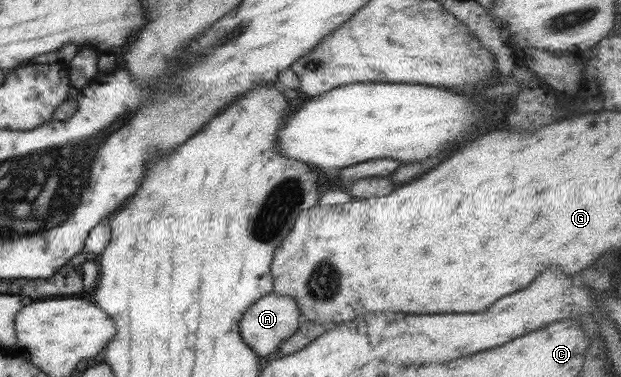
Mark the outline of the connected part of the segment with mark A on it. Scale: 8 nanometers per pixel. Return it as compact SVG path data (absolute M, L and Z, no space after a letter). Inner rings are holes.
M269 293L257 299L242 314L242 319L239 319L238 322L238 331L241 340L261 360L262 357L276 352L280 343L287 341L289 337L295 334L299 317L300 315L293 299L290 299L287 295Z

